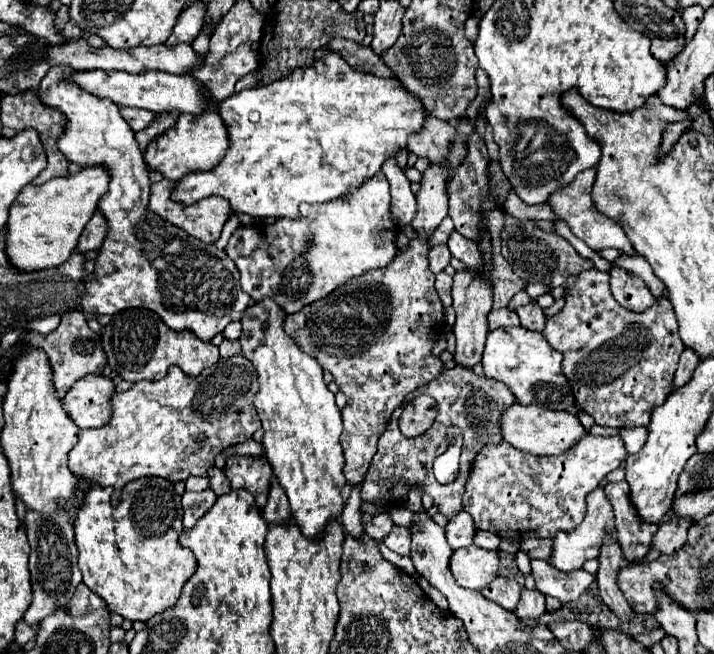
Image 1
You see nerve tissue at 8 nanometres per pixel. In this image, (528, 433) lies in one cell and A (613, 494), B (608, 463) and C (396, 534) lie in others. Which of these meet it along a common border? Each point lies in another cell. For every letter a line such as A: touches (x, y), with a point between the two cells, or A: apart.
A: apart
B: touches (542, 455)
C: apart

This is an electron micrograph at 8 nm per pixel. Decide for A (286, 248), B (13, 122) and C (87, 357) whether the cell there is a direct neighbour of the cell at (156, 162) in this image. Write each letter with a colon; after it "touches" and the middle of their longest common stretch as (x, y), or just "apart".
A: apart
B: apart
C: apart

